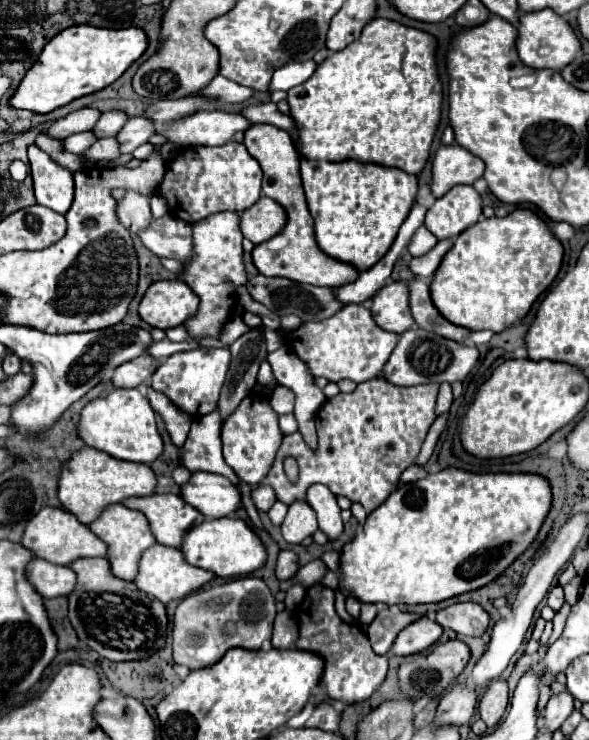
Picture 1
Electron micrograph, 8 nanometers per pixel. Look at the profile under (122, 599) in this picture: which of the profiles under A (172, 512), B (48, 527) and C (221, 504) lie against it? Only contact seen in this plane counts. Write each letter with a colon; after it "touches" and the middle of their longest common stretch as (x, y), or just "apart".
A: apart
B: touches (87, 557)
C: apart

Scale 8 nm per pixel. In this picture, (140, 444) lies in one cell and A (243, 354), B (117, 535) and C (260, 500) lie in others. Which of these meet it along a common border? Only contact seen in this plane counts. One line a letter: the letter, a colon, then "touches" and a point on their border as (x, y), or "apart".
A: apart
B: apart
C: apart

